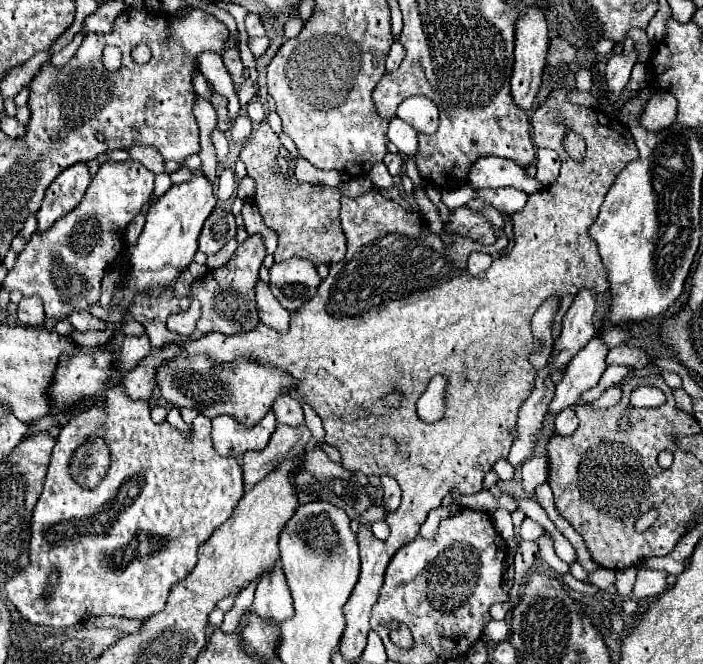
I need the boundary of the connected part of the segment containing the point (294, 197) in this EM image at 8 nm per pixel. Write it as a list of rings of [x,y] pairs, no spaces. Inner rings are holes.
[[[264,120],[252,132],[240,152],[240,160],[246,164],[248,176],[256,180],[254,202],[262,212],[264,224],[278,234],[274,260],[284,262],[292,256],[298,256],[310,260],[316,266],[340,262],[346,254],[346,236],[340,226],[340,190],[328,186],[298,184],[296,180],[284,180],[282,174],[272,174],[270,166],[276,164],[278,148],[280,140]]]

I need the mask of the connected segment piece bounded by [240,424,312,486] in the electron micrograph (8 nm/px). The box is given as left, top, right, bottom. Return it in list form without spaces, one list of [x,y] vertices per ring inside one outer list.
[[[278,424],[276,432],[272,434],[268,446],[260,452],[246,452],[242,456],[242,470],[244,470],[244,484],[254,486],[266,474],[276,470],[280,462],[302,454],[312,440],[312,432],[306,424],[302,426],[284,426]]]

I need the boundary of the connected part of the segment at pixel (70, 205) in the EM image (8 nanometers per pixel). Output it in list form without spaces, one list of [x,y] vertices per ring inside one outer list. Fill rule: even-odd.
[[[84,162],[66,168],[46,190],[44,202],[36,214],[38,230],[48,230],[60,216],[72,212],[86,194],[92,176]]]

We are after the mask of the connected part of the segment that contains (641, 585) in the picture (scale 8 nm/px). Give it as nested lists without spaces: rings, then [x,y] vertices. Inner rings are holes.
[[[638,570],[638,578],[634,584],[634,598],[658,597],[666,590],[666,572],[658,570]]]

